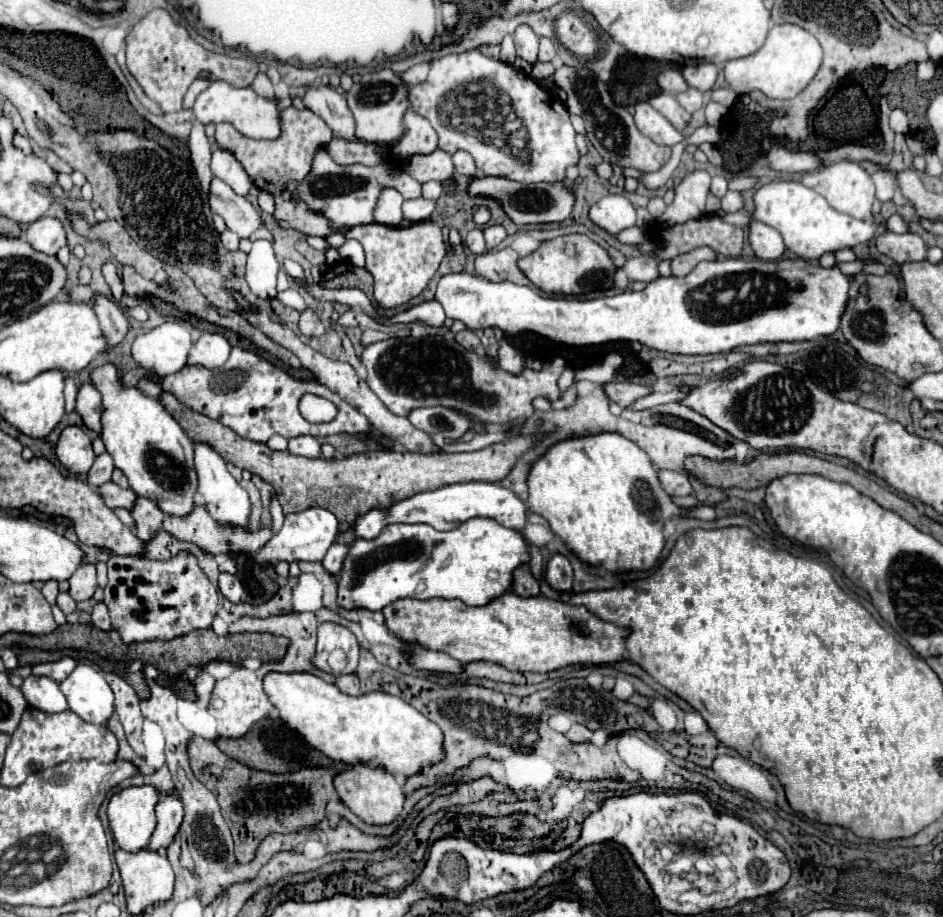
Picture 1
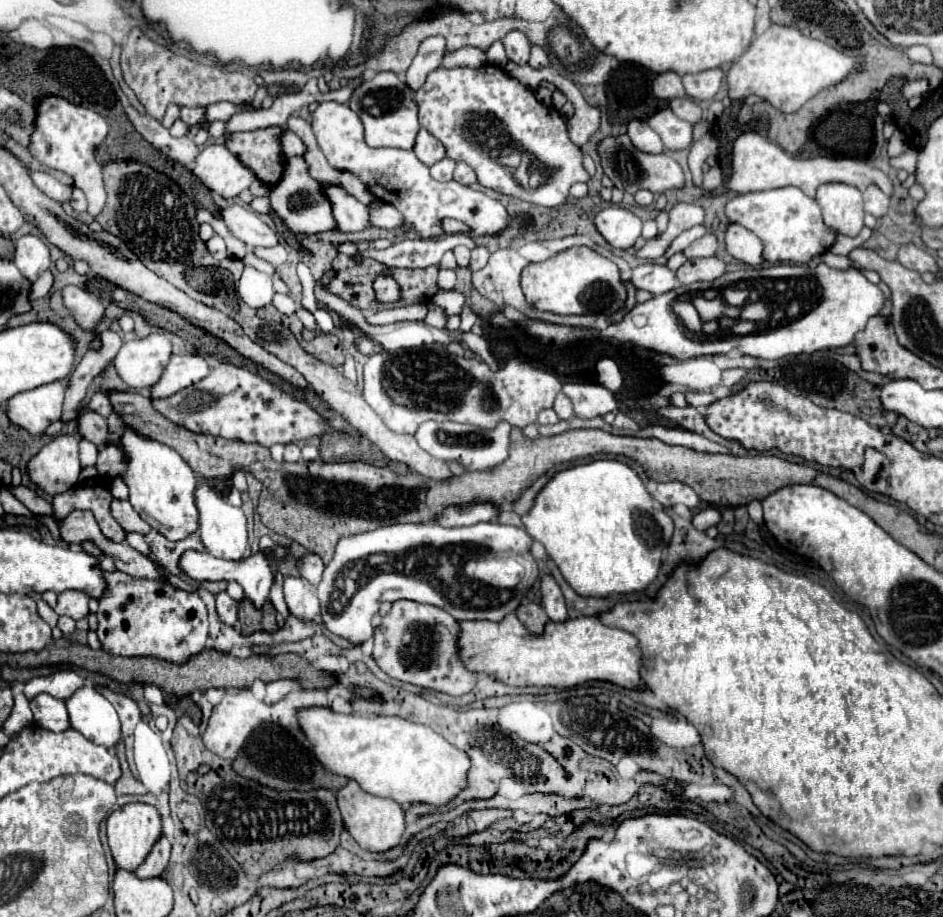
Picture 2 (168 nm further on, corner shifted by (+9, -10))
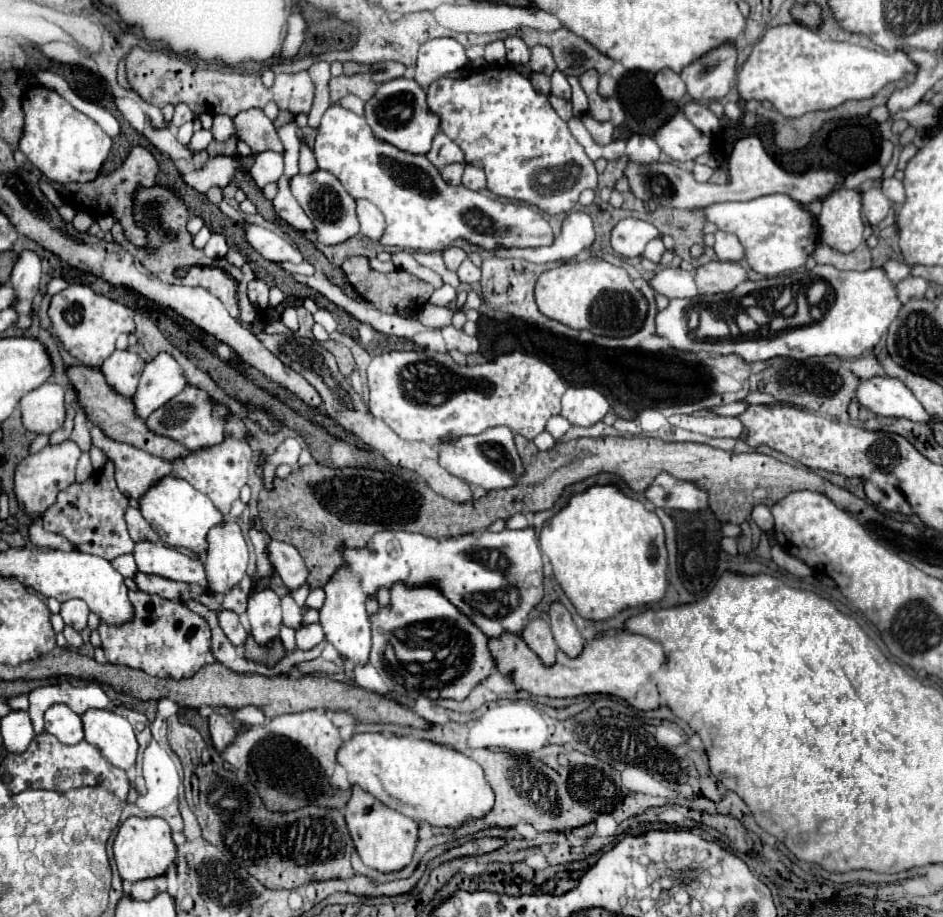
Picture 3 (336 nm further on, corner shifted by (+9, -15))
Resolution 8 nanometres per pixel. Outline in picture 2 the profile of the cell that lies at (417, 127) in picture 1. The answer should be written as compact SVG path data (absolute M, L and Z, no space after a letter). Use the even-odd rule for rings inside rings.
M425 128L419 130L417 142L415 142L415 146L413 146L413 152L415 152L417 158L419 158L421 162L425 162L427 166L433 166L435 162L439 162L439 160L445 158L445 148L443 148L443 144L441 144L437 138L433 138Z

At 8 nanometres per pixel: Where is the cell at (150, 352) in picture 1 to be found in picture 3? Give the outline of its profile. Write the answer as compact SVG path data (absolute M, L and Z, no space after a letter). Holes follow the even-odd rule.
M115 351L103 361L99 371L105 375L105 381L109 383L109 387L113 387L113 391L131 399L141 379L143 367L145 367L145 361L137 353Z

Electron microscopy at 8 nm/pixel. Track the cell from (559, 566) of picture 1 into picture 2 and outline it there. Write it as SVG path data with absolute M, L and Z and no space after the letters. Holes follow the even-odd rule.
M551 574L541 576L541 604L543 604L549 620L553 620L553 622L567 620L563 592Z

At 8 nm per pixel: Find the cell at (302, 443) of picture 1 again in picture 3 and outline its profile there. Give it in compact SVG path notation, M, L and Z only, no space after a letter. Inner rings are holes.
M287 437L287 439L275 449L275 453L267 457L267 463L271 465L271 469L275 469L275 467L279 467L279 465L283 465L283 463L287 463L287 465L291 465L291 467L297 467L299 451L301 451L299 441L293 439L293 437Z

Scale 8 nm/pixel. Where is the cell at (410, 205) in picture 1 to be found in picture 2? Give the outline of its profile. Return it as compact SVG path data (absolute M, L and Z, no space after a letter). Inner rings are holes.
M373 200L369 206L371 206L371 224L375 228L397 228L403 224L401 212L395 206L383 204L379 200Z

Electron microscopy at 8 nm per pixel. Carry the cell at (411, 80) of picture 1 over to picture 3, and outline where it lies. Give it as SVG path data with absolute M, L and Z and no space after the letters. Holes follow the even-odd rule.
M451 37L431 39L419 47L415 81L421 87L427 87L431 85L431 81L445 77L447 73L459 71L467 63L469 63L469 57L465 53L465 47L457 39L451 39Z

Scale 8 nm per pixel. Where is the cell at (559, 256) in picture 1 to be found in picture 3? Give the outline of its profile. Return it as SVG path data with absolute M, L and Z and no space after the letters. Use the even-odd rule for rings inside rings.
M591 257L585 261L571 261L561 267L545 271L535 285L535 299L537 299L539 311L543 315L547 315L549 319L555 319L571 329L579 329L579 331L585 329L585 331L591 331L593 335L603 335L603 337L629 337L629 335L637 333L643 327L643 321L649 311L647 299L633 285L627 271L623 267L615 267L599 257Z

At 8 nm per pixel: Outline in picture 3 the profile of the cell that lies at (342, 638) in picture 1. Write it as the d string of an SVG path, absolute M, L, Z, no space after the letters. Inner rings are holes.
M241 707L241 709L235 709L235 711L231 711L229 713L235 721L239 721L239 723L243 723L243 725L261 725L263 723L263 719L265 719L265 715L263 715L263 711L259 709L259 707Z

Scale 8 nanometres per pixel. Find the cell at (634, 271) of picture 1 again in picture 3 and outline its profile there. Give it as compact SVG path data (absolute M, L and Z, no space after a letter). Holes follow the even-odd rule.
M673 267L659 269L649 283L657 293L661 293L669 299L675 299L675 297L689 297L691 299L691 297L701 295L697 291L695 275L691 271L683 271L683 269L673 269Z

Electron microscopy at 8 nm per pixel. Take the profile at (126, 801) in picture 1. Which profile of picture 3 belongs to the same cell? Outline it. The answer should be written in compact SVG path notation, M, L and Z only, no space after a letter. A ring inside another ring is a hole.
M129 817L121 823L113 845L115 863L123 881L135 883L137 879L149 879L153 875L165 875L177 861L177 849L171 839L171 829L165 819L159 817Z

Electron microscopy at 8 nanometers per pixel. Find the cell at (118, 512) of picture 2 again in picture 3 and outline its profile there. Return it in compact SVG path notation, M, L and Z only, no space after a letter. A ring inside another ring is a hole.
M129 507L125 513L125 521L129 527L129 535L133 541L159 541L159 535L151 529L151 525L143 519L139 509Z

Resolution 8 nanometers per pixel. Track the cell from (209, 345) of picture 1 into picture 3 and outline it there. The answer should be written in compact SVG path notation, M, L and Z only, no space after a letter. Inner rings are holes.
M159 353L151 363L145 365L139 387L131 397L135 411L141 419L147 419L155 409L165 405L177 393L187 387L177 361L169 353Z

